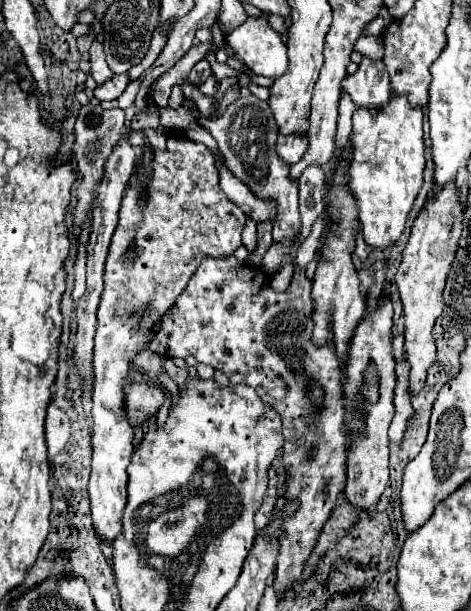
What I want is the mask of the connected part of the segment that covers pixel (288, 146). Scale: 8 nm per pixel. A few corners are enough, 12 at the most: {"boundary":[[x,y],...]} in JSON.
{"boundary":[[280,134],[278,154],[290,166],[308,150],[306,134]]}

